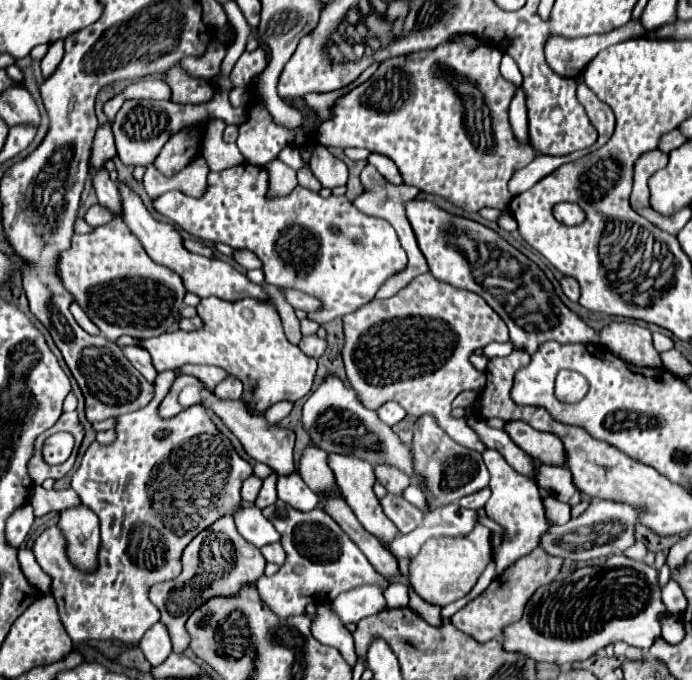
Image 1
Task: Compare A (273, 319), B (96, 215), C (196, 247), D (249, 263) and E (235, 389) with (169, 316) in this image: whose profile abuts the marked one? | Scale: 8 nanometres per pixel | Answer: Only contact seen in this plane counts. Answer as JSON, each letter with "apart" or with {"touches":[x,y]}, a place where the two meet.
{"A":{"touches":[153,337]},"B":{"touches":[104,223]},"C":"apart","D":"apart","E":"apart"}

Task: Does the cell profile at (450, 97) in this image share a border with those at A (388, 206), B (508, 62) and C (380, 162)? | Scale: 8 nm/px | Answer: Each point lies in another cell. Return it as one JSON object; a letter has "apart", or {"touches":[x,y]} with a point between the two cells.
{"A":{"touches":[412,185]},"B":{"touches":[501,73]},"C":{"touches":[393,161]}}

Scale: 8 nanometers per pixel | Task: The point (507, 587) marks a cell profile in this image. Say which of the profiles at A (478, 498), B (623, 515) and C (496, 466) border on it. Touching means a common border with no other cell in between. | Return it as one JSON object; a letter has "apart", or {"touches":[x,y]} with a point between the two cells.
{"A":"apart","B":{"touches":[551,554]},"C":{"touches":[518,559]}}

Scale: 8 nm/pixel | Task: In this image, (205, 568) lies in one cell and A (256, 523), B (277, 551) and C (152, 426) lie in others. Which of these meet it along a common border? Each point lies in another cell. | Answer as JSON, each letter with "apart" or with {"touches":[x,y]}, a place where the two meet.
{"A":{"touches":[242,535]},"B":{"touches":[262,556]},"C":{"touches":[176,577]}}

